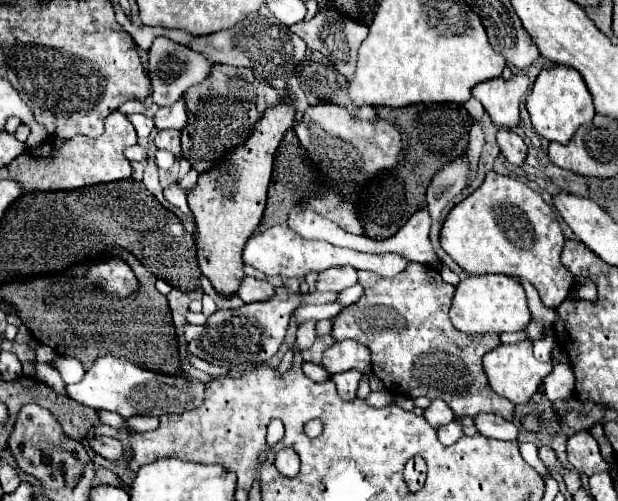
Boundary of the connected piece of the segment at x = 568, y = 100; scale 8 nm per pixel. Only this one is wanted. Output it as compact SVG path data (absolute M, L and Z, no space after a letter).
M551 66L547 70L541 70L533 84L531 96L527 98L527 112L531 116L533 130L549 142L559 144L567 144L575 136L579 126L587 124L595 116L593 100L585 86L585 80L577 74L577 70L567 66Z

